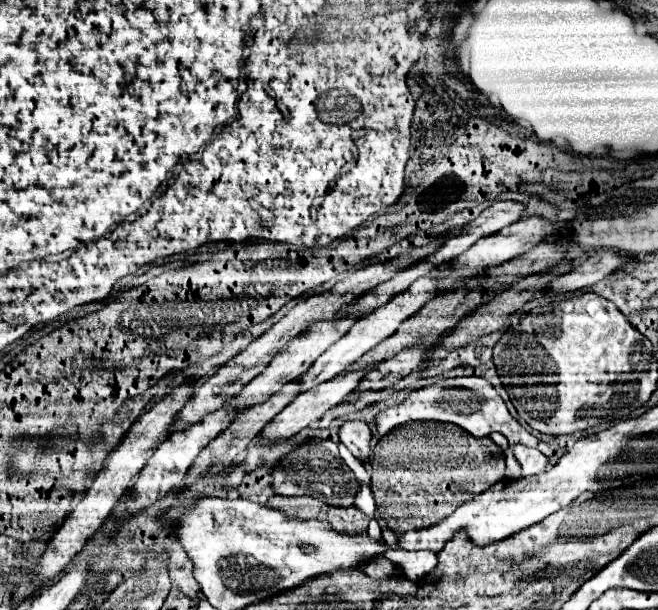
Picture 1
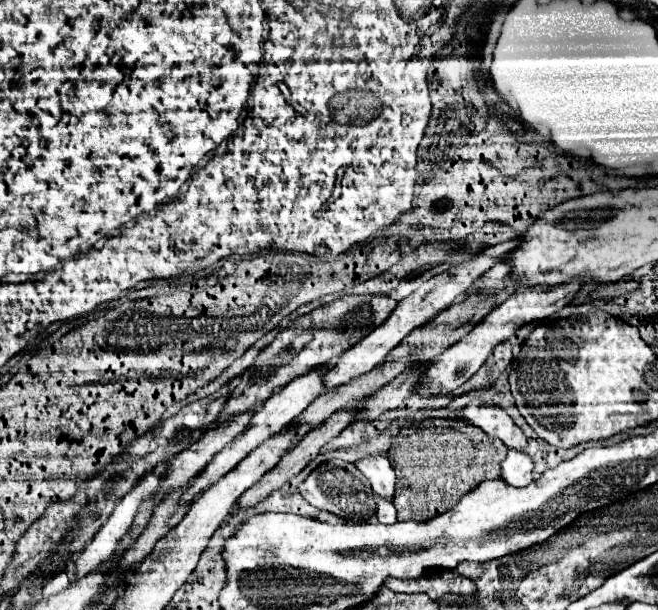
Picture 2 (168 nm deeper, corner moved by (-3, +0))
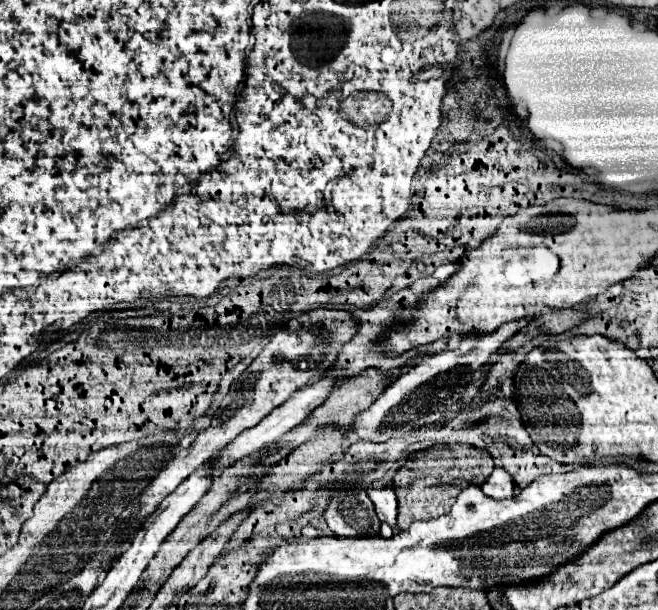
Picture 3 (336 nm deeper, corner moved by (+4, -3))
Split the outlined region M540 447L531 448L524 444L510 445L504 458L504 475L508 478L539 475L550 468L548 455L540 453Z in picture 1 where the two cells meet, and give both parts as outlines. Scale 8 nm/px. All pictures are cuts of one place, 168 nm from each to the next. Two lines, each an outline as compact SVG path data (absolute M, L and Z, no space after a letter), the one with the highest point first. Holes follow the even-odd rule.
M524 444L510 445L511 455L514 456L517 464L521 468L521 477L539 475L550 468L548 455L540 453L540 447L531 448Z
M510 451L504 458L504 475L508 478L521 478L521 468Z

